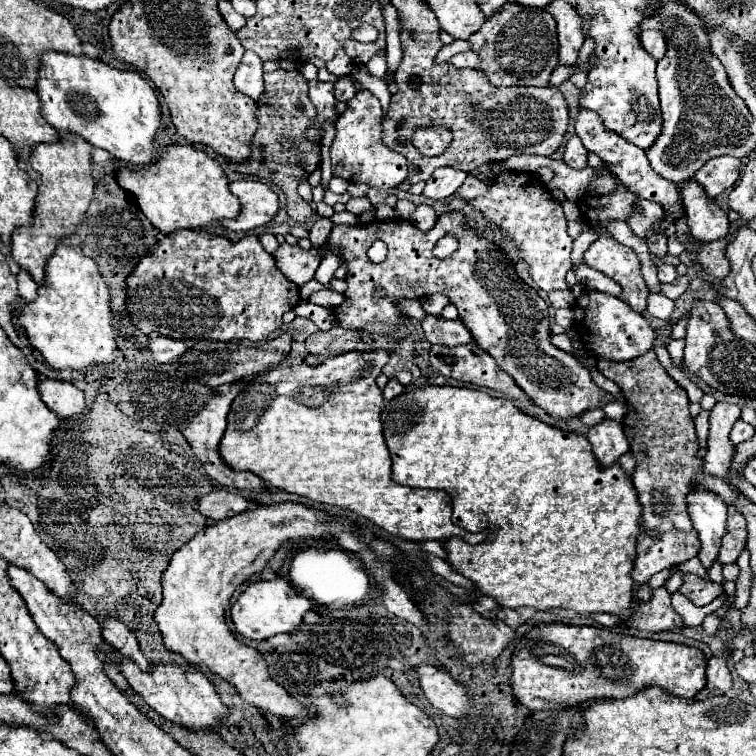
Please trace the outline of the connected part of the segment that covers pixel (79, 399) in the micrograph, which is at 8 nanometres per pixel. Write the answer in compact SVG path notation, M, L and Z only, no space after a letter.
M40 379L38 389L42 395L42 401L50 411L54 411L60 419L68 417L82 417L86 413L84 393L66 381L52 381L52 379Z

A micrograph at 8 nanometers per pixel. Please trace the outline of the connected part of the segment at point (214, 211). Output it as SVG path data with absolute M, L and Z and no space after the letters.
M168 147L156 165L144 171L122 169L116 175L122 189L132 193L138 207L148 221L162 233L174 233L178 229L200 229L218 223L218 219L232 219L240 211L238 197L228 189L228 177L220 163L194 147Z

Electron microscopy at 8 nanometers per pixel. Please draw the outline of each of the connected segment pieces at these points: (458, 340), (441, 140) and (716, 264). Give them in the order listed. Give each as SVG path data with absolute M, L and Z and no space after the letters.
M428 315L421 322L424 335L430 343L440 343L440 345L448 345L448 347L456 347L456 345L464 345L470 343L472 337L468 333L468 329L462 325L460 319L456 321L446 321L442 317L434 317Z
M422 127L414 133L414 145L424 155L440 155L450 145L450 131L446 127Z
M730 233L728 237L724 237L722 241L714 241L714 243L696 243L696 261L704 267L704 271L716 275L716 277L726 277L728 271L730 271L730 265L728 265L728 259L724 255L724 247L730 239Z

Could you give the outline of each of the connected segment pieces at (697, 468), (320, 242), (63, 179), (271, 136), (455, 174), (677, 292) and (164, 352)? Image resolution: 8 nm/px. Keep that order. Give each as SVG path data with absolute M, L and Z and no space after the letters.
M654 351L644 353L632 361L608 361L600 359L598 369L604 377L612 379L624 399L626 399L626 415L622 419L626 439L630 443L630 453L636 461L632 471L632 483L638 489L638 501L642 503L642 527L644 533L638 537L636 547L636 567L632 571L634 589L640 583L646 583L654 573L660 573L674 563L684 563L698 555L700 539L692 527L692 519L688 513L688 495L690 491L704 487L714 495L722 497L728 507L726 535L722 537L722 563L736 563L738 555L746 547L746 521L740 511L734 507L736 493L718 477L706 475L702 469L702 459L696 455L700 445L696 439L694 421L688 411L688 395L686 391L668 377L668 373L658 363Z
M318 217L310 229L310 241L314 249L324 249L328 245L328 235L332 231L332 221Z
M62 135L60 145L38 145L34 149L24 149L18 153L18 165L24 169L32 181L38 183L38 203L36 221L32 227L18 229L12 235L12 257L26 269L32 279L44 283L44 265L54 253L54 249L68 237L70 227L82 223L90 201L94 201L94 177L92 177L92 147L78 135Z
M278 69L274 73L266 73L264 83L266 83L266 93L258 101L260 129L256 131L252 141L252 157L240 165L232 163L232 169L246 175L270 179L276 185L280 183L282 191L288 197L286 207L288 207L290 219L296 223L308 225L312 221L314 211L310 203L306 203L296 191L298 183L302 179L308 179L320 161L316 145L308 141L304 135L306 127L314 121L314 105L308 99L308 81L302 77L298 69L292 69L292 71Z
M438 167L432 177L426 181L424 195L430 199L446 199L456 193L468 175L454 167Z
M684 275L684 277L680 277L674 285L662 285L662 293L664 293L668 299L678 299L678 297L688 289L688 285L690 285L692 280L690 275Z
M156 337L150 341L150 351L158 363L170 363L180 359L190 349L188 341L170 339L170 337Z

